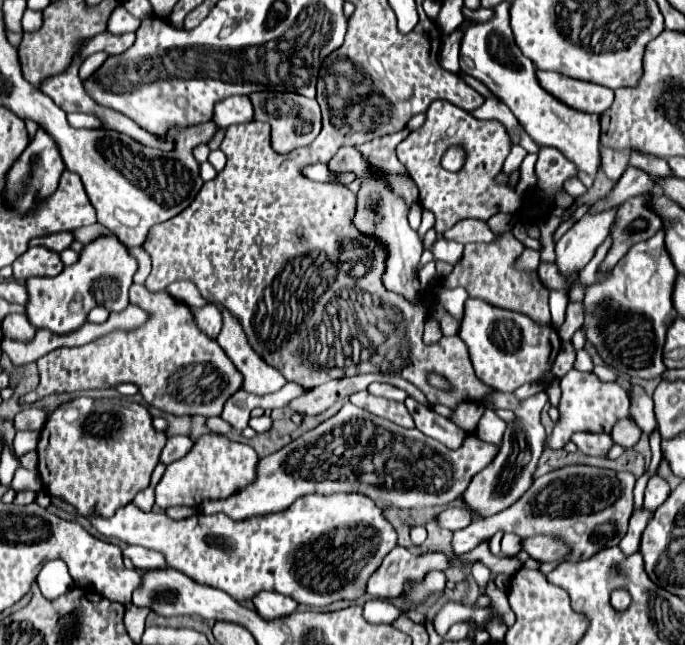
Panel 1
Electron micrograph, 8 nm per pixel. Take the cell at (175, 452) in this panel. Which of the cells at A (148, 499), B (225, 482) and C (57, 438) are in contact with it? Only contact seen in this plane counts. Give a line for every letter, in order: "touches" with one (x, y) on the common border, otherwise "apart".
A: apart
B: touches (181, 457)
C: touches (162, 449)

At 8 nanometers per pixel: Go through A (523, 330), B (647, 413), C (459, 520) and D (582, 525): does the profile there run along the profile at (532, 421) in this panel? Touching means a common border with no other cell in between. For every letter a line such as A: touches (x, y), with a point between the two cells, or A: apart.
A: touches (503, 391)
B: apart
C: touches (471, 511)
D: touches (508, 506)

